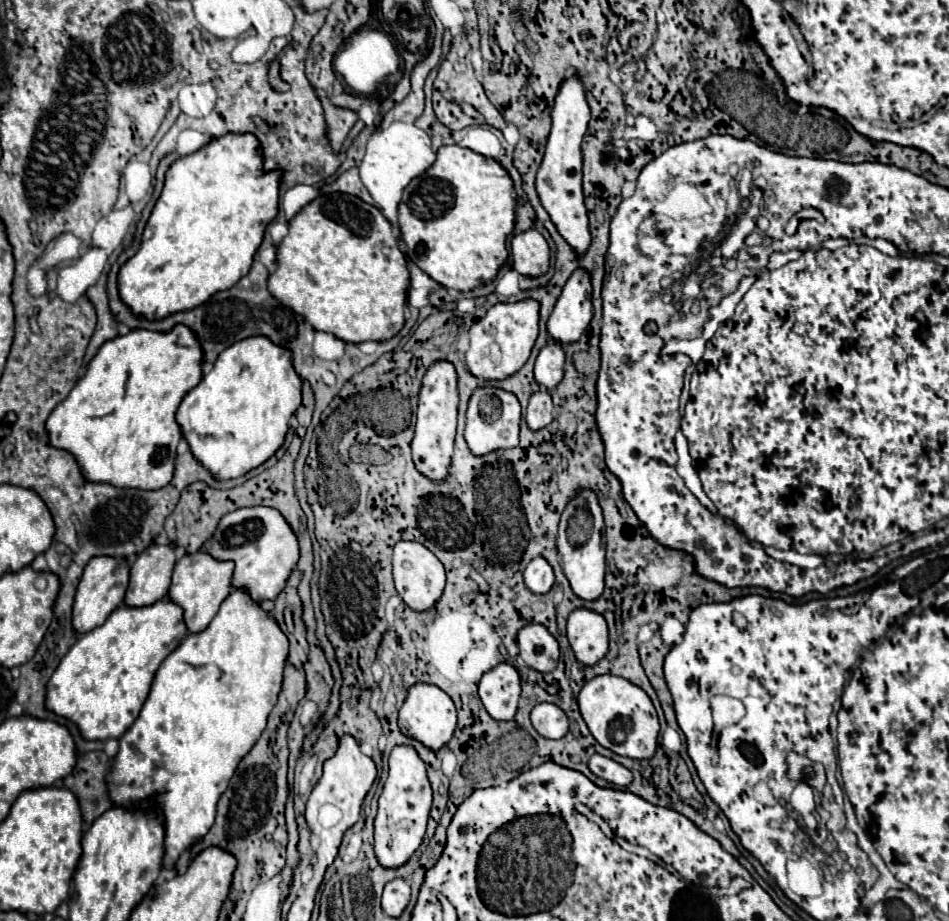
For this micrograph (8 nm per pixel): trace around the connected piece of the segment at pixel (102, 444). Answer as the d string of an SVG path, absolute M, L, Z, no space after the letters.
M183 324L167 334L131 330L125 336L105 342L89 362L87 372L73 386L71 394L59 402L47 418L49 444L73 454L87 482L139 490L159 490L167 486L175 470L175 448L181 440L175 412L183 396L199 384L201 360L203 350L199 348L199 340L195 340L195 334Z

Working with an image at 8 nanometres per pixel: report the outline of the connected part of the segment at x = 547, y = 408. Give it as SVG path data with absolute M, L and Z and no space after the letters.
M543 388L535 394L531 394L525 420L527 420L529 428L539 430L541 426L547 426L547 416L549 416L549 422L551 422L553 420L553 402L551 402L549 392Z

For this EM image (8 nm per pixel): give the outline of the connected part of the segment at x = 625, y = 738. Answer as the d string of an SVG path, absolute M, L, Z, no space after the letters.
M613 674L597 676L583 686L579 694L579 708L593 738L601 746L613 750L619 756L629 756L637 760L653 758L657 750L659 720L651 698L639 686Z

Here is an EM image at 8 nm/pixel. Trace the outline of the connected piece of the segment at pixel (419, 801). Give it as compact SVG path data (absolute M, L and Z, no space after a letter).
M395 746L389 754L389 776L375 816L375 856L385 868L403 866L419 848L431 810L431 786L425 764L413 746Z

